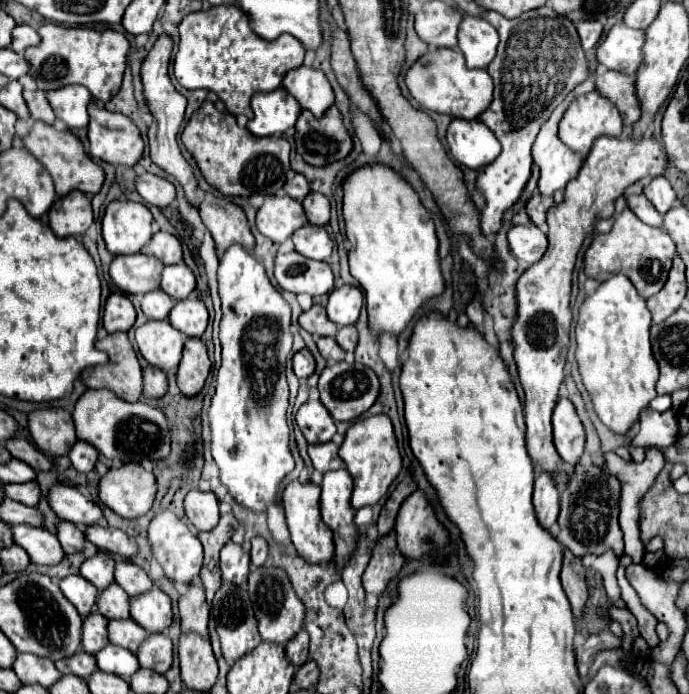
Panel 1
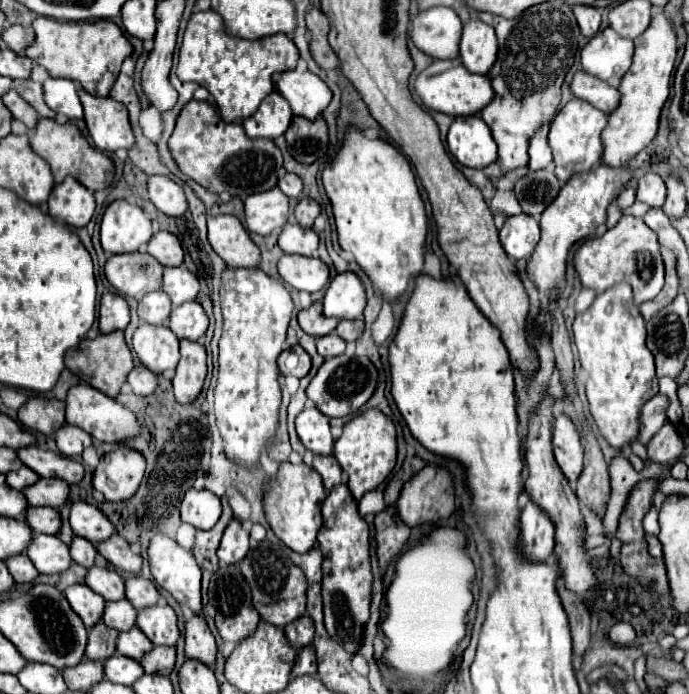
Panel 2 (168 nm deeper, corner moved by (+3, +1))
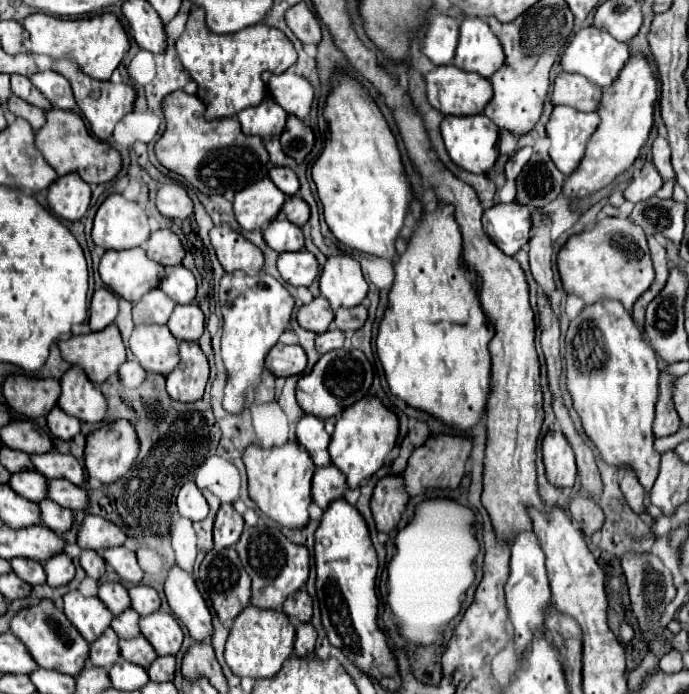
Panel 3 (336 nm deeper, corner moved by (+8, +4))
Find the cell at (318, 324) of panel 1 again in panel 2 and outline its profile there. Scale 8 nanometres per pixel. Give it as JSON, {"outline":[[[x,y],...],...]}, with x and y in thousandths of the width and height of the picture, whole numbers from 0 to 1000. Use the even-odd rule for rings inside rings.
{"outline":[[[454,435],[446,447],[437,447],[431,461],[434,461],[434,470],[440,473],[440,478],[446,478],[448,484],[457,484],[457,487],[480,481],[492,464],[489,458],[475,458],[469,452],[466,435]]]}

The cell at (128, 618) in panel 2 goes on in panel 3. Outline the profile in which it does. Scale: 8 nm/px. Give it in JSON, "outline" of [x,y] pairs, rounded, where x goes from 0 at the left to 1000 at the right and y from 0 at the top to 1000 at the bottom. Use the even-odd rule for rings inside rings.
{"outline":[[[194,878],[177,880],[174,886],[168,886],[168,889],[163,892],[163,906],[168,909],[171,918],[177,918],[177,921],[192,921],[194,915],[203,915],[200,892],[203,892],[203,886],[200,886]]]}

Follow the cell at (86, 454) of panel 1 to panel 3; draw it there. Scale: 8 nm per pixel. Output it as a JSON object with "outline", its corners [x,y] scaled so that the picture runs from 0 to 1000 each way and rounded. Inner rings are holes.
{"outline":[[[87,586],[75,589],[70,598],[67,598],[67,607],[70,607],[70,618],[73,624],[87,633],[87,635],[104,635],[113,624],[116,624],[116,607],[110,601],[102,601],[102,598],[93,598],[87,592]]]}

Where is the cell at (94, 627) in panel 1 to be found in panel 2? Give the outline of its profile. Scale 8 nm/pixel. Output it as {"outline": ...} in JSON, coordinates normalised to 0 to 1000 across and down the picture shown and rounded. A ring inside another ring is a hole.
{"outline":[[[141,899],[138,905],[132,905],[129,911],[129,928],[123,937],[123,945],[129,951],[152,951],[161,948],[167,939],[167,925],[170,925],[170,908],[155,905],[149,899]]]}

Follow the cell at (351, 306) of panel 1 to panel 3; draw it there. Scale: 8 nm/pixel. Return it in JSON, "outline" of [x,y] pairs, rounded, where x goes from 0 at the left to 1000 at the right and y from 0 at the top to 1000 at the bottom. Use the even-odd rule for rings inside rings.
{"outline":[[[502,367],[476,370],[464,399],[464,419],[485,448],[522,439],[534,422],[534,408],[528,405],[522,379]]]}

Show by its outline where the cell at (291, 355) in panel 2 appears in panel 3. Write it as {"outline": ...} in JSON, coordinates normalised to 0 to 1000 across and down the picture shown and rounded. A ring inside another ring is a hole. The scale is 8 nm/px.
{"outline":[[[398,497],[386,514],[386,529],[401,543],[433,540],[444,529],[444,509],[435,497]]]}

